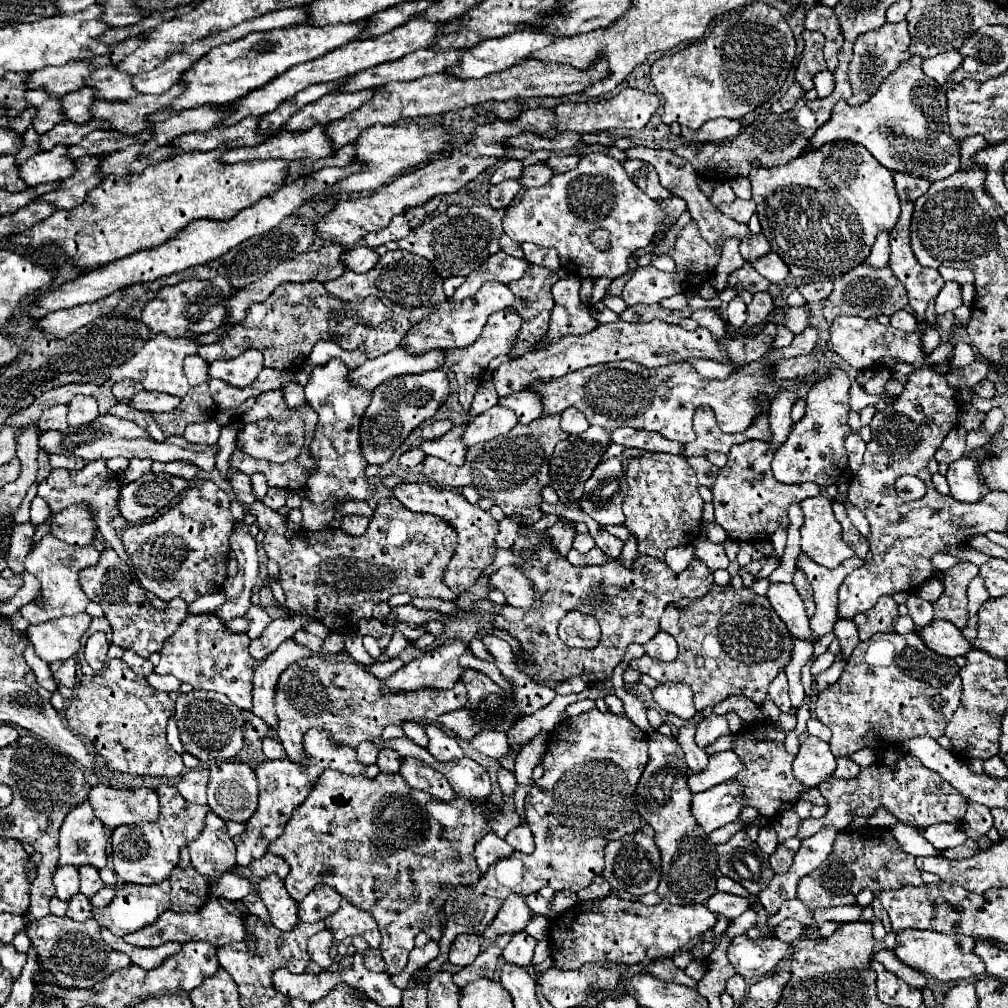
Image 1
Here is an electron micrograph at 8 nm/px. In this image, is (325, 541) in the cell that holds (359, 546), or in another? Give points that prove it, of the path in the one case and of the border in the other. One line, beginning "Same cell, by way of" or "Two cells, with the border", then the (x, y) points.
Same cell, by way of (336, 542)

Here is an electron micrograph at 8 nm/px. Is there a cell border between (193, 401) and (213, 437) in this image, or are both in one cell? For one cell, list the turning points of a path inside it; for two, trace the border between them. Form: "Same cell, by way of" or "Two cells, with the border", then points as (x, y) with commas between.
Two cells, with the border (182, 436), (184, 430), (187, 428), (187, 425), (196, 422), (210, 421), (211, 419), (215, 418)

